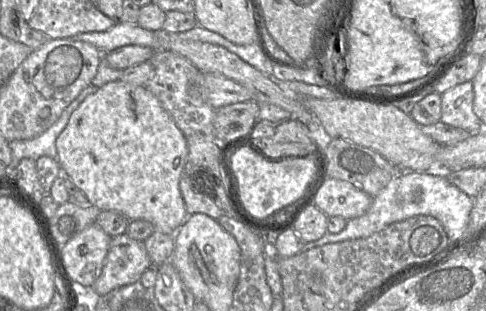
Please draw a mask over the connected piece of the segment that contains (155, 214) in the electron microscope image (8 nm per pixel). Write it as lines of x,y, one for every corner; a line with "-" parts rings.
122,80
109,82
88,95
71,114
68,124
56,140
57,160
63,174
67,174
73,183
81,190
91,205
99,211
115,211
132,220
151,222
155,231
174,235
188,217
179,183
184,172
188,157
188,142
183,132
178,128
170,114
163,108
156,96
144,85
133,85

